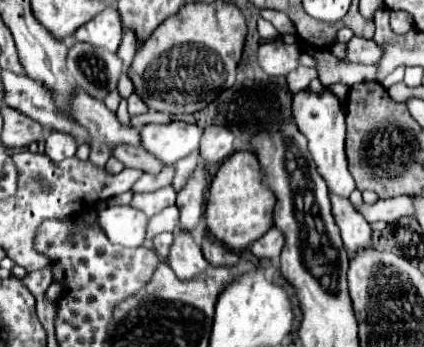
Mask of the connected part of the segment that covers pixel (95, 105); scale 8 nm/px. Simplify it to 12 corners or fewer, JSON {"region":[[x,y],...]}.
{"region":[[80,88],[70,112],[88,128],[94,166],[106,164],[110,146],[140,146],[140,130],[122,126],[116,114]]}

